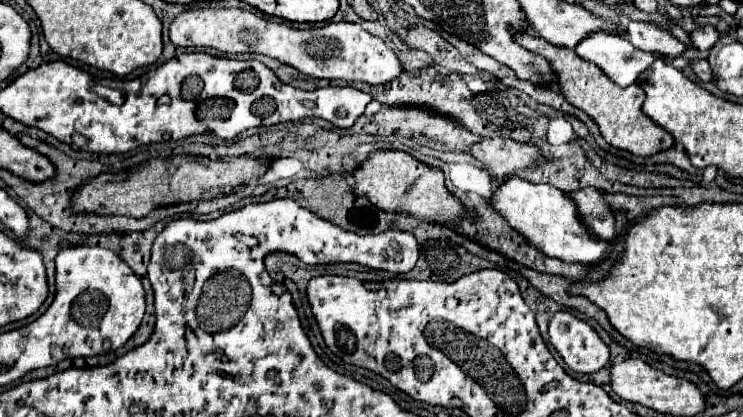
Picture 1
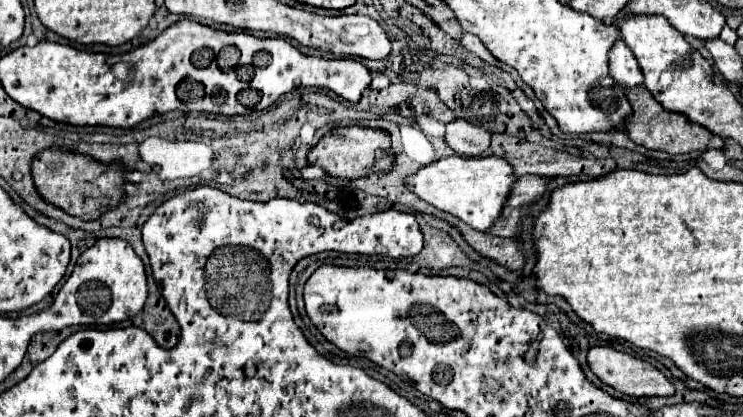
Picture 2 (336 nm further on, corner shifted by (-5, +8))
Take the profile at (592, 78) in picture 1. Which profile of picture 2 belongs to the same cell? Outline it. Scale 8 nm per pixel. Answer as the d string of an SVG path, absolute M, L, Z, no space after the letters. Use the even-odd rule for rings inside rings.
M645 86L639 88L631 88L627 90L627 98L633 106L633 116L631 120L627 120L627 134L635 144L641 144L645 148L653 148L653 150L663 150L669 154L685 154L691 150L709 150L709 148L719 148L723 150L723 138L719 138L717 134L709 132L707 128L703 128L701 124L691 122L685 114L679 112L667 112L653 96L651 92L647 92Z

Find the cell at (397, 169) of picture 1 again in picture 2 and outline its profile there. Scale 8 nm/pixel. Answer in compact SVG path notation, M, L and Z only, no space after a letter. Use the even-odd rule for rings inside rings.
M363 126L333 128L307 154L307 162L311 166L319 166L329 176L343 180L353 180L359 176L367 176L371 172L385 172L387 168L391 168L391 160L391 136L383 130Z

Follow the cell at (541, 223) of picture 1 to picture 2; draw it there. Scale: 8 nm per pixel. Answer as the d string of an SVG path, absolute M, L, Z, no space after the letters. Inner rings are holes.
M445 156L439 158L415 174L405 178L405 186L415 192L425 202L435 208L457 216L471 228L485 232L499 218L503 204L511 192L511 184L515 182L515 174L505 160L499 158L463 158L463 156Z

